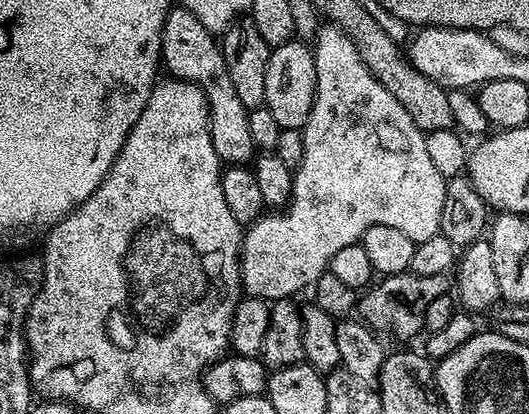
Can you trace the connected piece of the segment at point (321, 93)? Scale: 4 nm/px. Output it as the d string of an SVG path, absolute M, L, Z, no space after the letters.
M325 23L317 31L314 47L312 48L312 57L316 67L316 93L314 94L314 102L308 120L302 129L304 153L302 154L302 162L294 170L291 200L288 201L283 210L261 215L259 220L247 225L240 246L240 283L243 291L249 296L257 296L260 300L269 302L295 297L297 295L295 292L302 291L304 284L308 284L308 286L315 285L321 274L328 271L328 264L334 258L334 254L338 254L338 250L342 250L342 246L357 243L363 237L364 232L370 230L370 226L395 226L396 229L402 230L402 234L406 234L406 238L413 240L416 245L426 242L426 238L434 238L440 235L442 202L446 198L446 178L431 161L425 133L420 131L419 126L414 122L414 118L410 118L410 114L406 114L402 102L398 102L398 98L394 98L394 94L390 94L390 90L386 90L386 86L382 86L382 82L378 82L378 78L374 78L374 74L368 69L366 62L362 62L354 42L350 42L350 38L346 33L337 28L335 24Z

